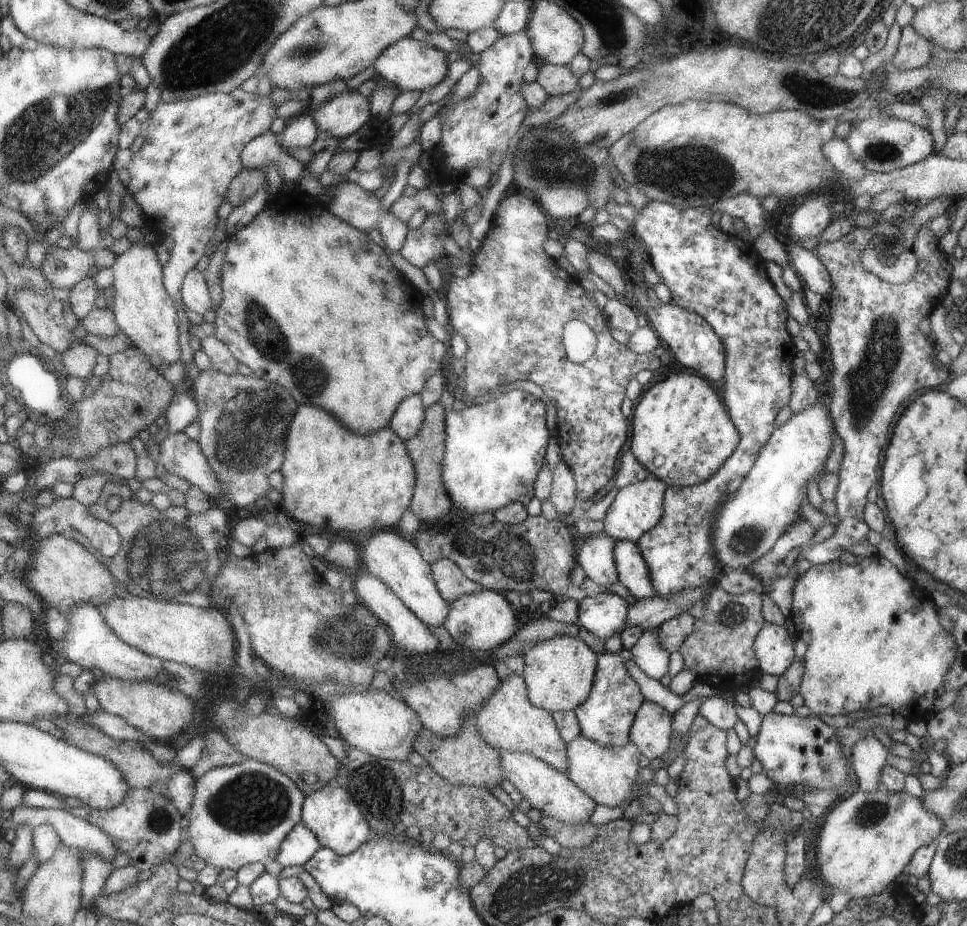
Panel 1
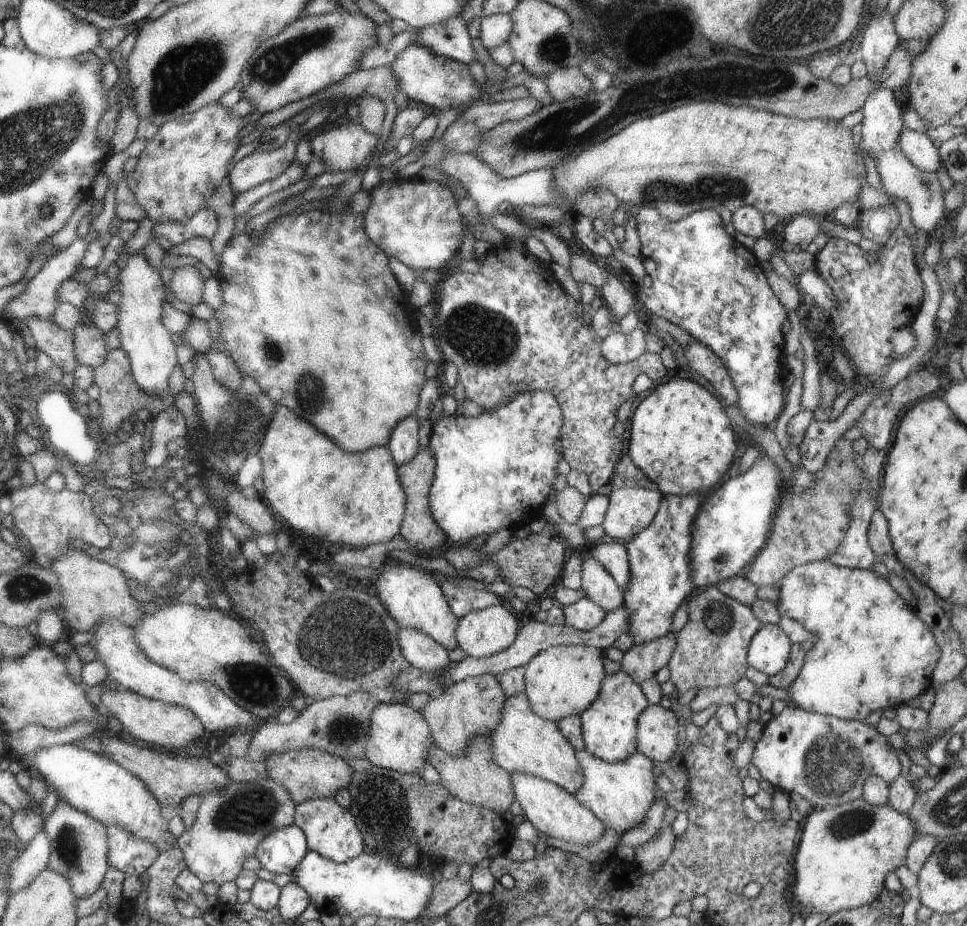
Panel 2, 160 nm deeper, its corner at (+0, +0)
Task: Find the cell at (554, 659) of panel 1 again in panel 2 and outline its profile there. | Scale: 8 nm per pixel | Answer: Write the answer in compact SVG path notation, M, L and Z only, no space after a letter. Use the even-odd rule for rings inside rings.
M568 645L547 648L539 652L525 666L525 694L533 711L543 719L558 722L571 716L580 716L596 700L602 681L605 679L604 659L605 651L596 647L584 645Z

